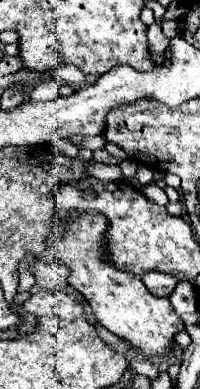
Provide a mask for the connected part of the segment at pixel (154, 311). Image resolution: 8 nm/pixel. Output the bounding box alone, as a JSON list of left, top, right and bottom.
[58,214,184,356]

